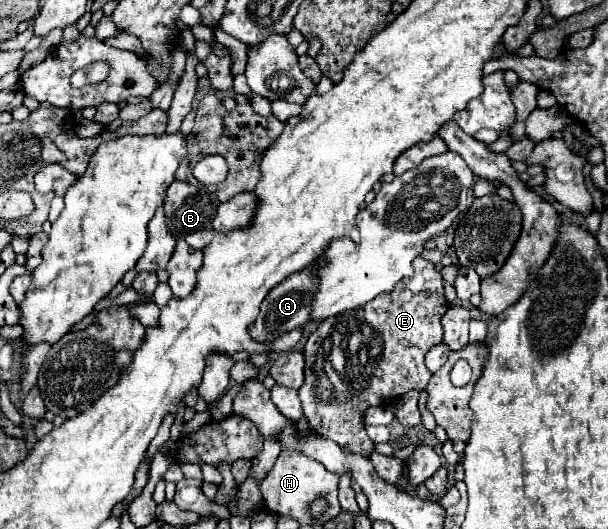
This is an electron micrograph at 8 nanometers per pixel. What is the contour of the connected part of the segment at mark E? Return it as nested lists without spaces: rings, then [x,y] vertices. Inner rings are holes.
[[[425,259],[415,261],[415,273],[409,279],[403,279],[391,293],[379,295],[375,301],[369,301],[361,309],[351,309],[329,317],[319,323],[305,343],[305,383],[299,389],[299,399],[309,421],[309,427],[323,435],[325,439],[335,441],[345,451],[359,453],[369,457],[373,441],[367,437],[363,415],[369,407],[381,407],[385,401],[405,395],[407,391],[423,391],[431,379],[423,359],[425,353],[439,345],[443,339],[441,317],[447,311],[447,299],[443,293],[443,277],[433,263]],[[323,363],[331,363],[335,373],[323,371]]]

